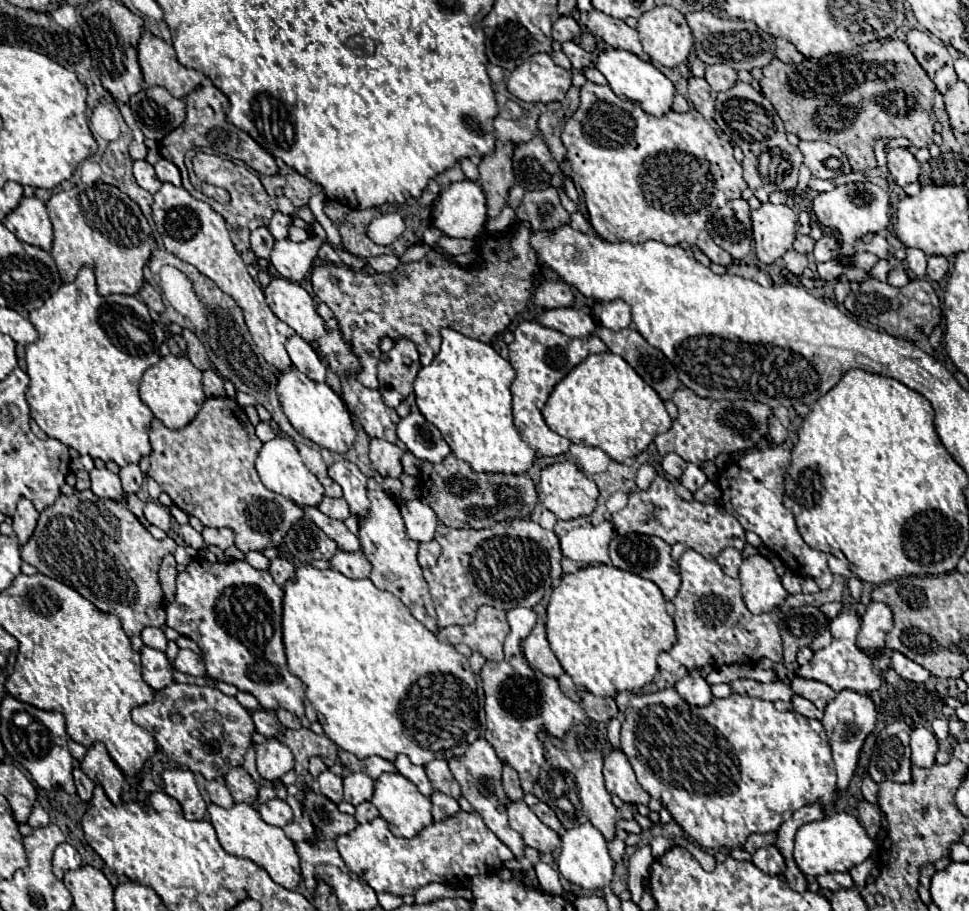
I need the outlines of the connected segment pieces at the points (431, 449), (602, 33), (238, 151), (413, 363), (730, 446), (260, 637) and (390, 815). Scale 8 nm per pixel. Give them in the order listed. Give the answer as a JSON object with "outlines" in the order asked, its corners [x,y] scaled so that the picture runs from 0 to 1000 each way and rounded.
{"outlines":[[[[427,448],[419,459],[411,465],[411,481],[419,487],[419,492],[433,505],[452,509],[456,507],[466,494],[456,481],[454,472],[448,470],[431,448]]],[[[601,13],[601,26],[615,40],[619,40],[627,50],[632,53],[640,53],[640,55],[648,55],[652,59],[656,59],[663,66],[671,66],[671,61],[663,55],[658,35],[654,31],[650,31],[644,22],[636,22],[623,13]]],[[[211,88],[200,101],[196,101],[192,105],[192,132],[182,141],[178,143],[175,147],[171,147],[163,162],[165,162],[165,171],[180,178],[184,182],[184,187],[188,189],[188,200],[190,200],[190,206],[198,213],[200,206],[196,204],[194,200],[194,189],[192,189],[192,182],[190,182],[190,169],[196,165],[196,162],[219,162],[227,169],[233,169],[233,171],[239,171],[244,176],[250,176],[254,182],[258,182],[260,187],[264,187],[266,191],[285,191],[287,189],[287,182],[283,178],[283,173],[266,158],[262,156],[254,145],[250,145],[248,141],[244,141],[241,136],[233,134],[233,123],[237,119],[237,112],[235,108],[215,88]]],[[[411,373],[407,382],[392,393],[390,417],[398,446],[409,448],[425,430],[425,419],[433,404],[431,386],[423,373]]],[[[702,426],[700,430],[696,430],[693,441],[700,448],[700,459],[693,463],[693,470],[689,474],[675,481],[681,501],[698,496],[708,507],[724,512],[727,507],[737,505],[745,496],[757,498],[780,492],[793,479],[793,461],[797,457],[797,448],[786,441],[724,437],[712,426]]],[[[202,613],[182,634],[182,659],[171,665],[171,685],[175,689],[180,689],[182,694],[186,694],[188,698],[194,698],[196,703],[200,703],[206,709],[208,722],[211,722],[211,729],[213,729],[213,735],[215,735],[215,744],[223,744],[223,746],[229,746],[233,751],[241,751],[246,757],[264,764],[264,768],[268,771],[268,775],[272,779],[289,779],[289,777],[293,777],[293,779],[301,782],[301,784],[305,784],[308,788],[314,786],[314,757],[316,757],[316,753],[312,751],[312,746],[308,746],[303,740],[299,740],[297,731],[295,731],[295,720],[293,720],[293,711],[291,711],[291,645],[281,637],[279,628],[264,626],[258,619],[248,617],[248,615],[239,617],[239,619],[231,619],[231,617],[221,617],[219,619],[219,617],[211,615],[211,613]]],[[[398,847],[394,850],[390,856],[388,856],[388,863],[386,863],[386,874],[382,878],[392,896],[402,905],[402,913],[407,918],[415,918],[415,920],[425,920],[429,918],[440,905],[446,905],[446,894],[444,894],[444,878],[431,869],[431,865],[419,856],[415,850],[405,850],[405,847]]]]}

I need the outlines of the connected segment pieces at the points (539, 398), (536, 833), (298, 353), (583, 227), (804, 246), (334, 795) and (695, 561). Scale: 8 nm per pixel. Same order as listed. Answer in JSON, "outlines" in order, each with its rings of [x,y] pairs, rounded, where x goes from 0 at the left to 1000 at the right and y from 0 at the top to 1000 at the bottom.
{"outlines":[[[[537,353],[530,362],[530,375],[524,378],[526,384],[526,400],[533,406],[533,415],[526,424],[528,428],[528,452],[530,452],[530,468],[537,481],[555,498],[559,501],[578,501],[586,496],[588,483],[580,481],[572,472],[568,472],[559,459],[559,448],[572,428],[572,424],[603,393],[609,389],[625,386],[625,378],[617,369],[609,369],[605,373],[588,371],[576,362],[563,360],[555,353]]],[[[539,878],[526,880],[522,885],[522,889],[524,889],[526,907],[539,915],[539,920],[545,929],[549,929],[561,937],[561,935],[570,935],[578,926],[576,915],[572,911],[563,909],[563,905],[559,905],[555,900],[555,896]]],[[[301,369],[295,375],[295,384],[297,384],[297,391],[299,391],[301,400],[310,408],[314,408],[320,417],[324,417],[324,419],[336,417],[338,402],[330,395],[330,391],[324,386],[324,382],[316,373],[312,373],[310,369]]],[[[598,233],[588,236],[588,248],[593,252],[600,254],[602,256],[607,256],[610,254],[608,241]]],[[[821,259],[819,274],[828,277],[828,279],[836,279],[840,274],[840,263],[836,259]]],[[[336,845],[336,847],[332,847],[328,852],[328,861],[330,861],[330,869],[334,874],[338,874],[347,883],[353,880],[353,854],[351,852],[347,852],[341,845]]],[[[708,604],[702,619],[704,645],[693,659],[698,672],[698,707],[691,720],[710,735],[718,731],[749,731],[772,729],[778,731],[784,722],[807,727],[807,700],[803,694],[803,674],[774,674],[764,652],[764,637],[757,637],[745,628],[739,615],[729,615],[716,604]]]]}

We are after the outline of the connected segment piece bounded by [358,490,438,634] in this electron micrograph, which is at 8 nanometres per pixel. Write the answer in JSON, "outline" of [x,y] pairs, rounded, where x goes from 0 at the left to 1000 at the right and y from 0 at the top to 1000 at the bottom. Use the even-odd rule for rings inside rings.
{"outline":[[[380,538],[380,547],[384,551],[382,562],[378,569],[369,573],[372,577],[372,599],[378,606],[380,615],[384,617],[384,630],[382,637],[394,645],[411,654],[427,674],[429,681],[433,681],[444,694],[452,696],[450,685],[450,670],[442,650],[442,641],[436,632],[436,623],[429,615],[431,597],[419,588],[419,580],[415,575],[415,566],[411,562],[411,553],[400,547],[396,538]]]}

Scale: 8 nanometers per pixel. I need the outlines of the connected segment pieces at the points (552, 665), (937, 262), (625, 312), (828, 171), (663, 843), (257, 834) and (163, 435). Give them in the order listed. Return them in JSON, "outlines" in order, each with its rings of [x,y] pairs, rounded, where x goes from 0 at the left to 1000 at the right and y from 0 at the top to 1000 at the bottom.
{"outlines":[[[[555,683],[553,689],[549,692],[549,696],[543,700],[541,718],[543,718],[543,724],[547,727],[549,733],[557,735],[559,740],[563,740],[568,744],[576,744],[582,738],[576,722],[568,714],[568,707],[563,703],[563,692],[561,692],[559,683]]],[[[958,281],[958,305],[964,310],[970,310],[978,301],[978,283],[976,281]]],[[[632,329],[632,332],[615,332],[611,338],[611,345],[615,353],[623,360],[630,362],[642,362],[648,360],[652,349],[650,349],[650,336],[644,329]]],[[[826,156],[824,160],[830,169],[830,180],[842,195],[863,195],[879,187],[871,167],[854,156]]],[[[675,918],[673,924],[671,924],[671,929],[673,929],[673,937],[675,937],[675,942],[679,942],[679,940],[683,940],[689,931],[693,931],[696,924],[689,922],[689,920],[685,920],[685,918]]],[[[217,883],[215,894],[217,894],[217,902],[225,915],[225,922],[235,937],[260,944],[262,948],[272,953],[285,970],[289,970],[297,977],[303,977],[308,973],[308,968],[312,966],[310,942],[303,933],[301,922],[293,915],[291,909],[275,905],[270,900],[268,891],[258,883],[241,883],[239,887],[229,887],[229,885]]],[[[213,437],[204,457],[190,472],[173,472],[165,461],[157,461],[155,470],[155,516],[153,523],[159,525],[167,538],[178,547],[178,551],[190,560],[194,566],[202,566],[211,577],[239,580],[244,586],[244,602],[250,606],[272,602],[285,602],[291,597],[291,588],[312,569],[312,558],[297,547],[277,538],[262,514],[262,505],[270,485],[262,476],[252,450],[239,437]]]]}

